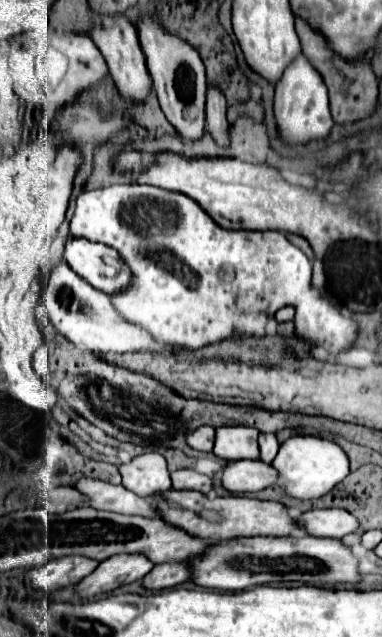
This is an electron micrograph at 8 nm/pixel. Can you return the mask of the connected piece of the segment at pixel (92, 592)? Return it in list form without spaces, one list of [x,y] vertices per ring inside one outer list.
[[[120,554],[98,564],[98,568],[76,584],[80,598],[92,598],[112,592],[120,586],[132,584],[144,578],[152,570],[152,562],[142,554]]]

